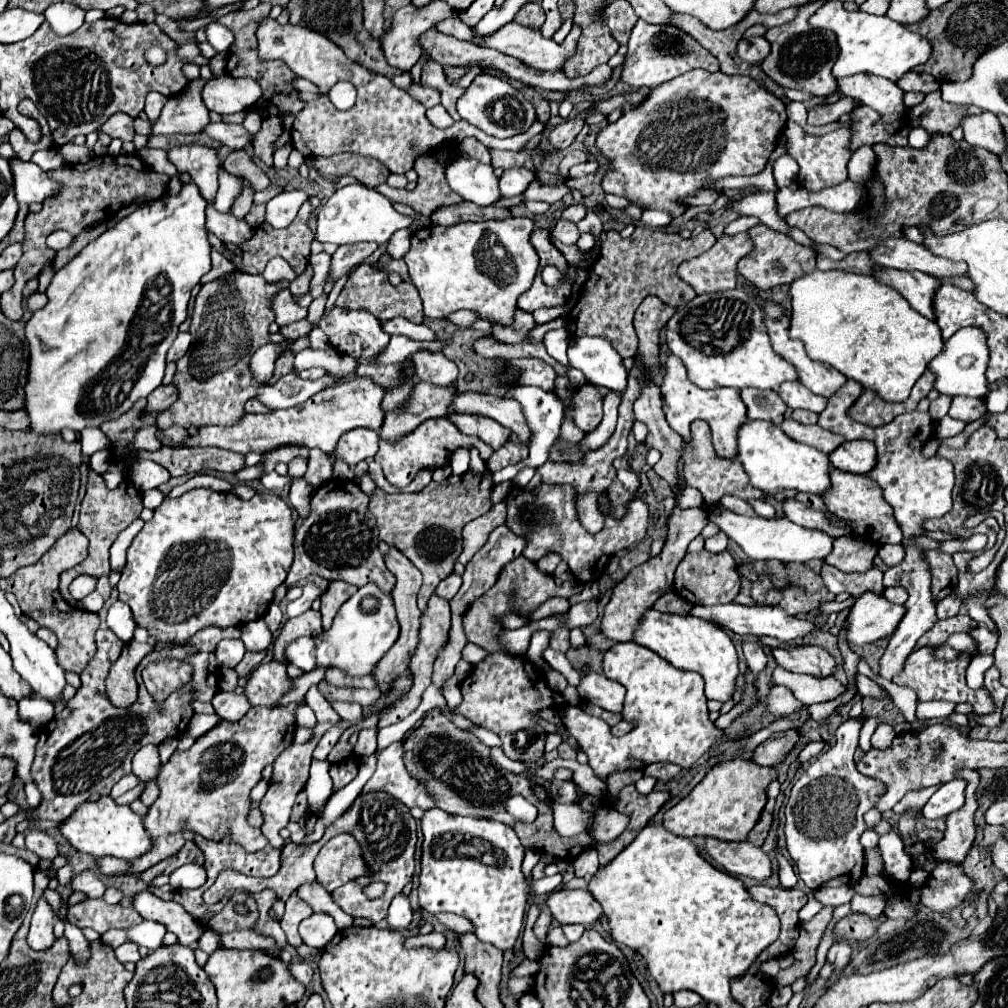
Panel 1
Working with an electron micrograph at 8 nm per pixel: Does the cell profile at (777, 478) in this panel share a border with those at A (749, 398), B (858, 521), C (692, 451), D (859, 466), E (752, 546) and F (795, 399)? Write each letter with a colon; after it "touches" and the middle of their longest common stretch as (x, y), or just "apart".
A: touches (764, 419)
B: touches (830, 481)
C: touches (749, 479)
D: touches (829, 461)
E: apart
F: apart

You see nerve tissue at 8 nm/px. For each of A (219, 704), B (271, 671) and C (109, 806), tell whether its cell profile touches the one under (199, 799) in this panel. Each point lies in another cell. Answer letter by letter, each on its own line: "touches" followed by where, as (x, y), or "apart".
A: touches (238, 720)
B: touches (266, 706)
C: touches (150, 839)

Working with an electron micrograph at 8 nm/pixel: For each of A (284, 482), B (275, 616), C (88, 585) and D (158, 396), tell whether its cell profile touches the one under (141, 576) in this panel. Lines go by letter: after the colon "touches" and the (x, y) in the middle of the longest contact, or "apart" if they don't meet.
A: touches (269, 491)
B: touches (266, 610)
C: apart
D: apart

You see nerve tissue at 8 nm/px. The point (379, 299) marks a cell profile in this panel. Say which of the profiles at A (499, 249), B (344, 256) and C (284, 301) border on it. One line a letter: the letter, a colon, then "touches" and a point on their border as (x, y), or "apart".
A: touches (419, 296)
B: touches (356, 266)
C: apart

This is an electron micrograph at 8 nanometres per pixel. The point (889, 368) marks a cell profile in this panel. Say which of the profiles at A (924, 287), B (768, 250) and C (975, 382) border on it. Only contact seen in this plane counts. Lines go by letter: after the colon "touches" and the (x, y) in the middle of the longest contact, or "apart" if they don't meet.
A: touches (902, 297)
B: touches (802, 275)
C: touches (938, 355)

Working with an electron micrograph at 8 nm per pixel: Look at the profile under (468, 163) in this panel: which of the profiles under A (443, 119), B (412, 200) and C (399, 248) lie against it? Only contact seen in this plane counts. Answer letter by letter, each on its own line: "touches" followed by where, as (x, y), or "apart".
A: apart
B: touches (447, 183)
C: apart

